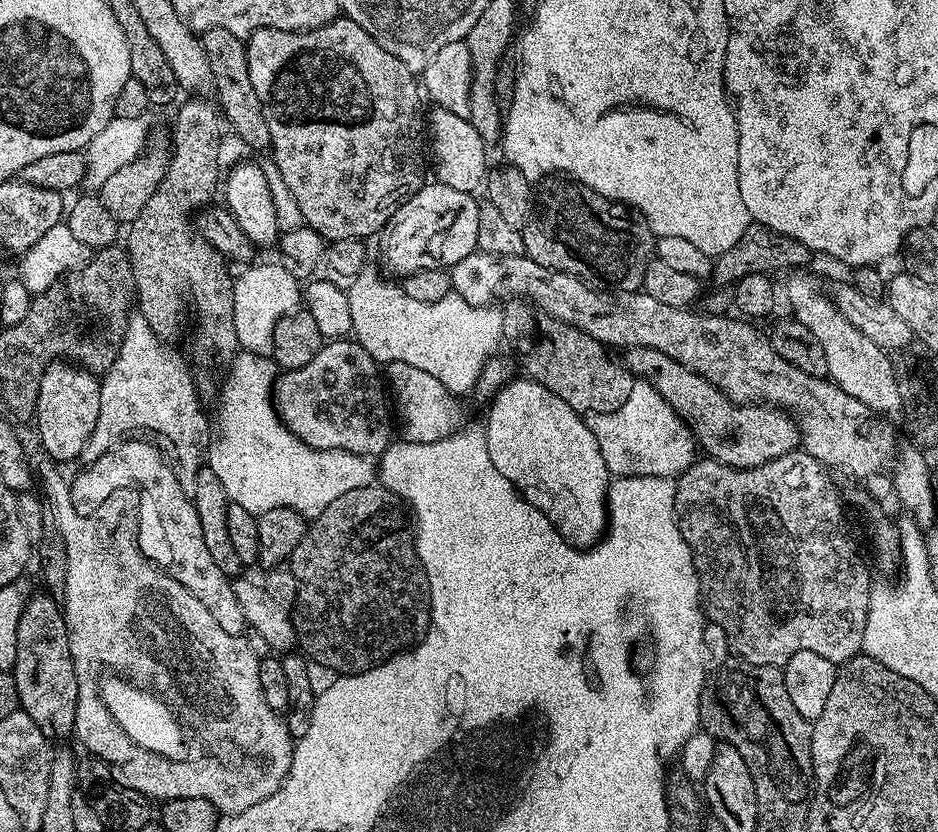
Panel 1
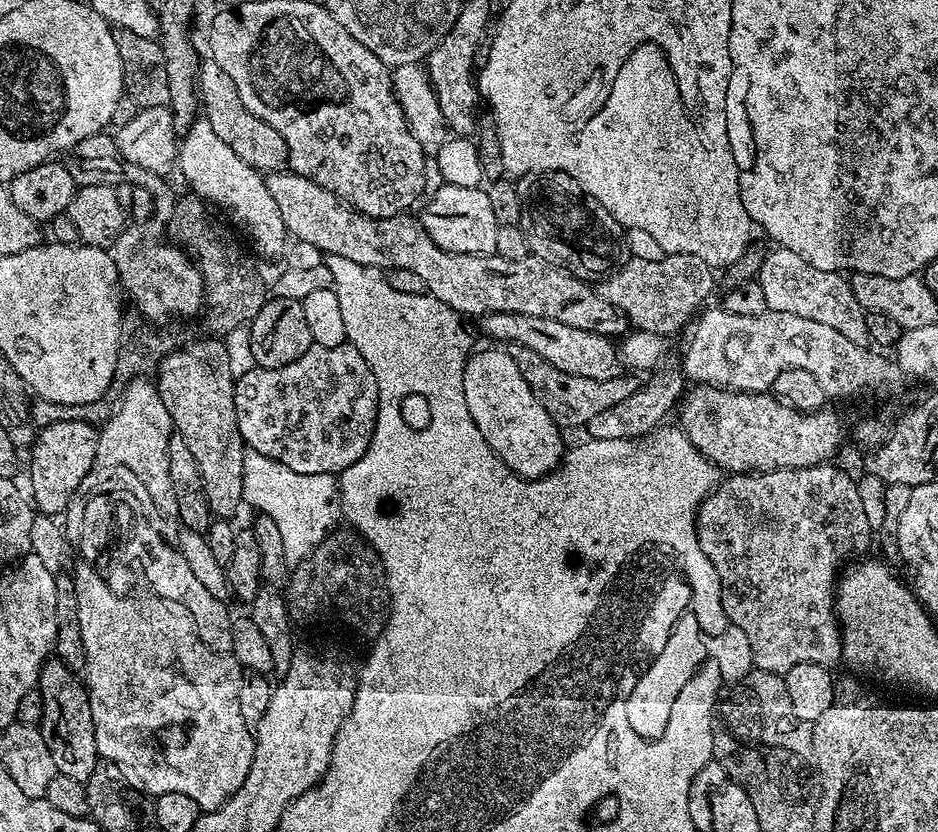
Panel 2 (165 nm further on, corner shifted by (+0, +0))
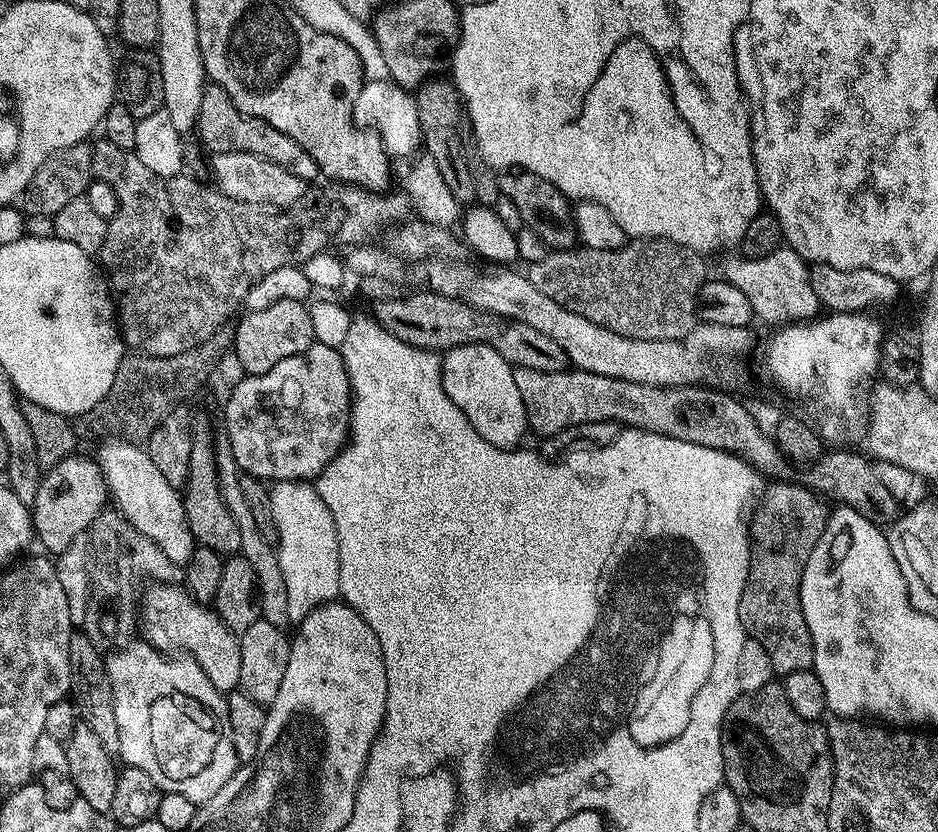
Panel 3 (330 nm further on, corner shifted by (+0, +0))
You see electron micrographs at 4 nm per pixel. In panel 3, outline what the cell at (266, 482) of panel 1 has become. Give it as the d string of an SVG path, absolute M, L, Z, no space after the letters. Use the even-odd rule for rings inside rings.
M281 480L271 485L270 495L272 498L272 521L276 524L274 537L276 557L282 566L282 578L286 578L286 614L289 621L299 622L318 606L331 604L340 596L338 534L334 526L334 518L326 506L326 502L322 502L322 498L311 483Z

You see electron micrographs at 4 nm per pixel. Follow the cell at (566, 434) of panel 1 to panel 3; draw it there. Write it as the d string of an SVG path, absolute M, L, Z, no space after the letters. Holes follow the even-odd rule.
M459 344L443 353L440 361L442 386L450 402L454 402L454 406L458 406L470 426L474 426L474 430L478 430L478 434L482 434L482 438L486 438L486 442L496 448L517 447L523 441L520 439L523 438L524 432L529 431L526 406L522 406L522 394L518 394L518 385L514 382L512 369L513 365L508 364L506 358L502 358L502 354L498 354L498 350L494 350L489 344Z

